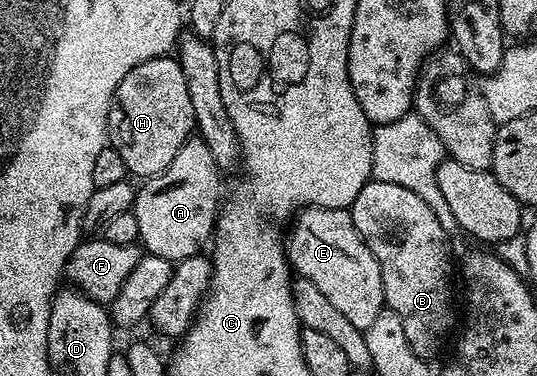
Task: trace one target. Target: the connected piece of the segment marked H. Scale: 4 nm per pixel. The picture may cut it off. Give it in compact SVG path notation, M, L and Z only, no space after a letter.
M177 57L144 60L144 64L136 64L136 68L132 68L132 72L128 72L124 80L120 80L114 93L114 102L110 105L108 138L112 143L112 149L120 152L127 171L135 179L155 178L160 172L164 172L164 168L172 164L176 152L180 152L182 145L192 137L195 130L192 96L188 96L188 80L184 80L184 72L180 68Z

